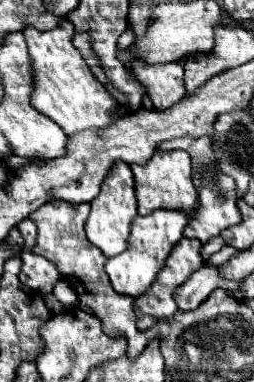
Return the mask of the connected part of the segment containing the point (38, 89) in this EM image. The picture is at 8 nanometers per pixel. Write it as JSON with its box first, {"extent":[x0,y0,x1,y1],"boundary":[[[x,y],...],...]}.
{"extent":[24,19,118,135],"boundary":[[[62,19],[58,27],[50,31],[26,27],[24,37],[30,51],[30,65],[34,77],[30,101],[34,109],[54,119],[66,131],[66,135],[74,135],[84,129],[102,129],[114,123],[116,117],[112,115],[112,111],[118,107],[118,103],[114,103],[114,97],[92,75],[82,53],[72,45],[74,25],[68,19]]]}

